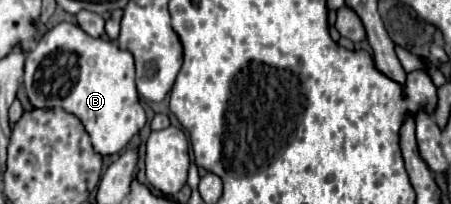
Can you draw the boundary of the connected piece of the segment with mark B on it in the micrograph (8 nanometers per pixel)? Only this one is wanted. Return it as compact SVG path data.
M59 23L37 41L35 49L25 59L23 83L33 107L63 109L75 115L89 133L95 153L99 153L101 157L119 153L145 125L145 111L139 103L139 93L135 87L133 55L119 49L115 41L109 41L105 37L89 37L81 27L73 23Z

